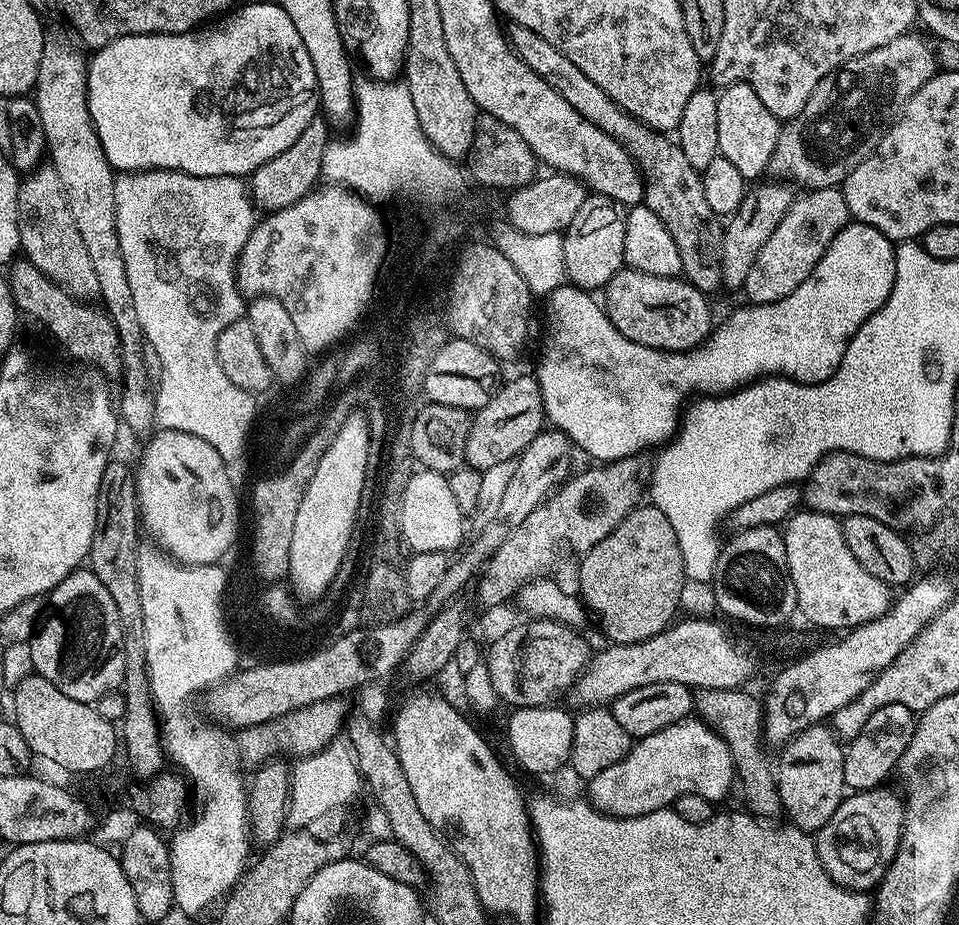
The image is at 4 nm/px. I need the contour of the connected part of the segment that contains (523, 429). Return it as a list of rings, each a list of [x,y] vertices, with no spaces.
[[[535,375],[520,376],[507,384],[508,381],[484,403],[483,408],[475,413],[466,457],[467,463],[473,469],[485,470],[499,463],[515,461],[546,428],[546,403],[539,379]]]

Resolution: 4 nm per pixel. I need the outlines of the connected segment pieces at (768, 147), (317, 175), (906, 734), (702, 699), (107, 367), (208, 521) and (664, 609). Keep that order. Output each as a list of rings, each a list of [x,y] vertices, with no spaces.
[[[729,84],[723,91],[719,93],[718,106],[719,155],[726,157],[744,175],[745,181],[752,182],[767,170],[772,155],[777,155],[782,124],[762,106],[762,98],[748,84]]]
[[[318,114],[308,124],[308,131],[302,133],[298,138],[298,142],[294,142],[294,146],[290,146],[278,154],[278,158],[274,158],[270,162],[263,164],[256,173],[250,178],[250,195],[253,201],[260,203],[266,208],[274,208],[272,210],[281,210],[288,208],[292,204],[296,204],[313,191],[316,179],[321,179],[323,170],[323,155],[326,154],[330,143],[330,135],[328,136],[328,124],[323,120],[325,117]]]
[[[904,704],[882,706],[866,722],[866,726],[844,749],[844,786],[853,793],[869,792],[881,787],[888,775],[897,771],[897,765],[907,753],[907,747],[916,733],[917,717]]]
[[[703,690],[697,691],[694,696],[694,708],[695,711],[698,713],[699,719],[709,723],[712,725],[713,728],[716,729],[717,732],[720,733],[721,736],[723,736],[724,740],[727,741],[727,743],[732,747],[732,755],[736,757],[737,762],[736,762],[736,770],[737,773],[742,777],[742,784],[744,780],[744,800],[746,803],[748,803],[748,808],[747,811],[751,813],[751,815],[757,817],[757,818],[766,818],[764,816],[780,816],[782,809],[780,806],[780,795],[778,794],[778,790],[776,789],[776,773],[774,771],[774,764],[773,761],[768,761],[768,760],[760,760],[764,756],[764,752],[762,749],[760,749],[760,723],[762,725],[765,723],[766,720],[766,708],[763,703],[760,704],[758,701],[755,700],[754,697],[752,696],[747,696],[747,691],[744,690],[737,690],[734,692],[730,691],[724,691],[724,690],[710,690],[709,692],[705,692]]]
[[[16,258],[7,265],[6,275],[8,278],[8,288],[12,291],[12,301],[16,304],[21,313],[24,312],[32,320],[37,320],[42,327],[48,328],[48,332],[73,356],[73,361],[83,362],[85,365],[93,366],[103,372],[105,377],[112,378],[117,375],[120,368],[120,341],[117,340],[116,324],[108,317],[103,307],[96,308],[87,299],[73,295],[61,284],[55,284],[38,266],[34,266],[26,258]]]
[[[162,430],[155,440],[146,476],[138,488],[143,521],[150,522],[160,535],[159,543],[180,563],[223,561],[240,532],[240,500],[224,460],[201,440],[181,432]]]
[[[654,506],[635,508],[604,541],[595,544],[579,563],[579,595],[582,600],[584,595],[585,602],[594,611],[600,612],[600,624],[613,645],[641,644],[657,636],[677,619],[676,611],[679,613],[682,608],[680,595],[686,587],[686,577],[684,552],[678,546],[678,534],[674,534],[674,528],[662,510]]]

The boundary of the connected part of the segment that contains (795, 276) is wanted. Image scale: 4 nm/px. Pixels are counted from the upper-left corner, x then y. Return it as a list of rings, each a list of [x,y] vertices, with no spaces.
[[[839,187],[818,188],[806,195],[809,196],[793,203],[774,234],[770,234],[762,246],[754,266],[750,266],[750,274],[746,274],[742,292],[752,299],[753,305],[775,305],[794,294],[798,286],[806,282],[814,266],[818,266],[830,242],[834,242],[836,235],[850,222],[846,198]]]

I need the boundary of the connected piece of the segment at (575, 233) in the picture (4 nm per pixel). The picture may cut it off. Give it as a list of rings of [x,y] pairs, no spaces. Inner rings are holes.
[[[594,208],[590,212],[585,211],[567,229],[564,239],[564,262],[567,275],[579,289],[593,290],[592,288],[607,289],[608,285],[620,275],[625,267],[624,247],[626,246],[627,223],[623,215],[612,216],[609,220],[604,220],[604,212],[600,208]]]

